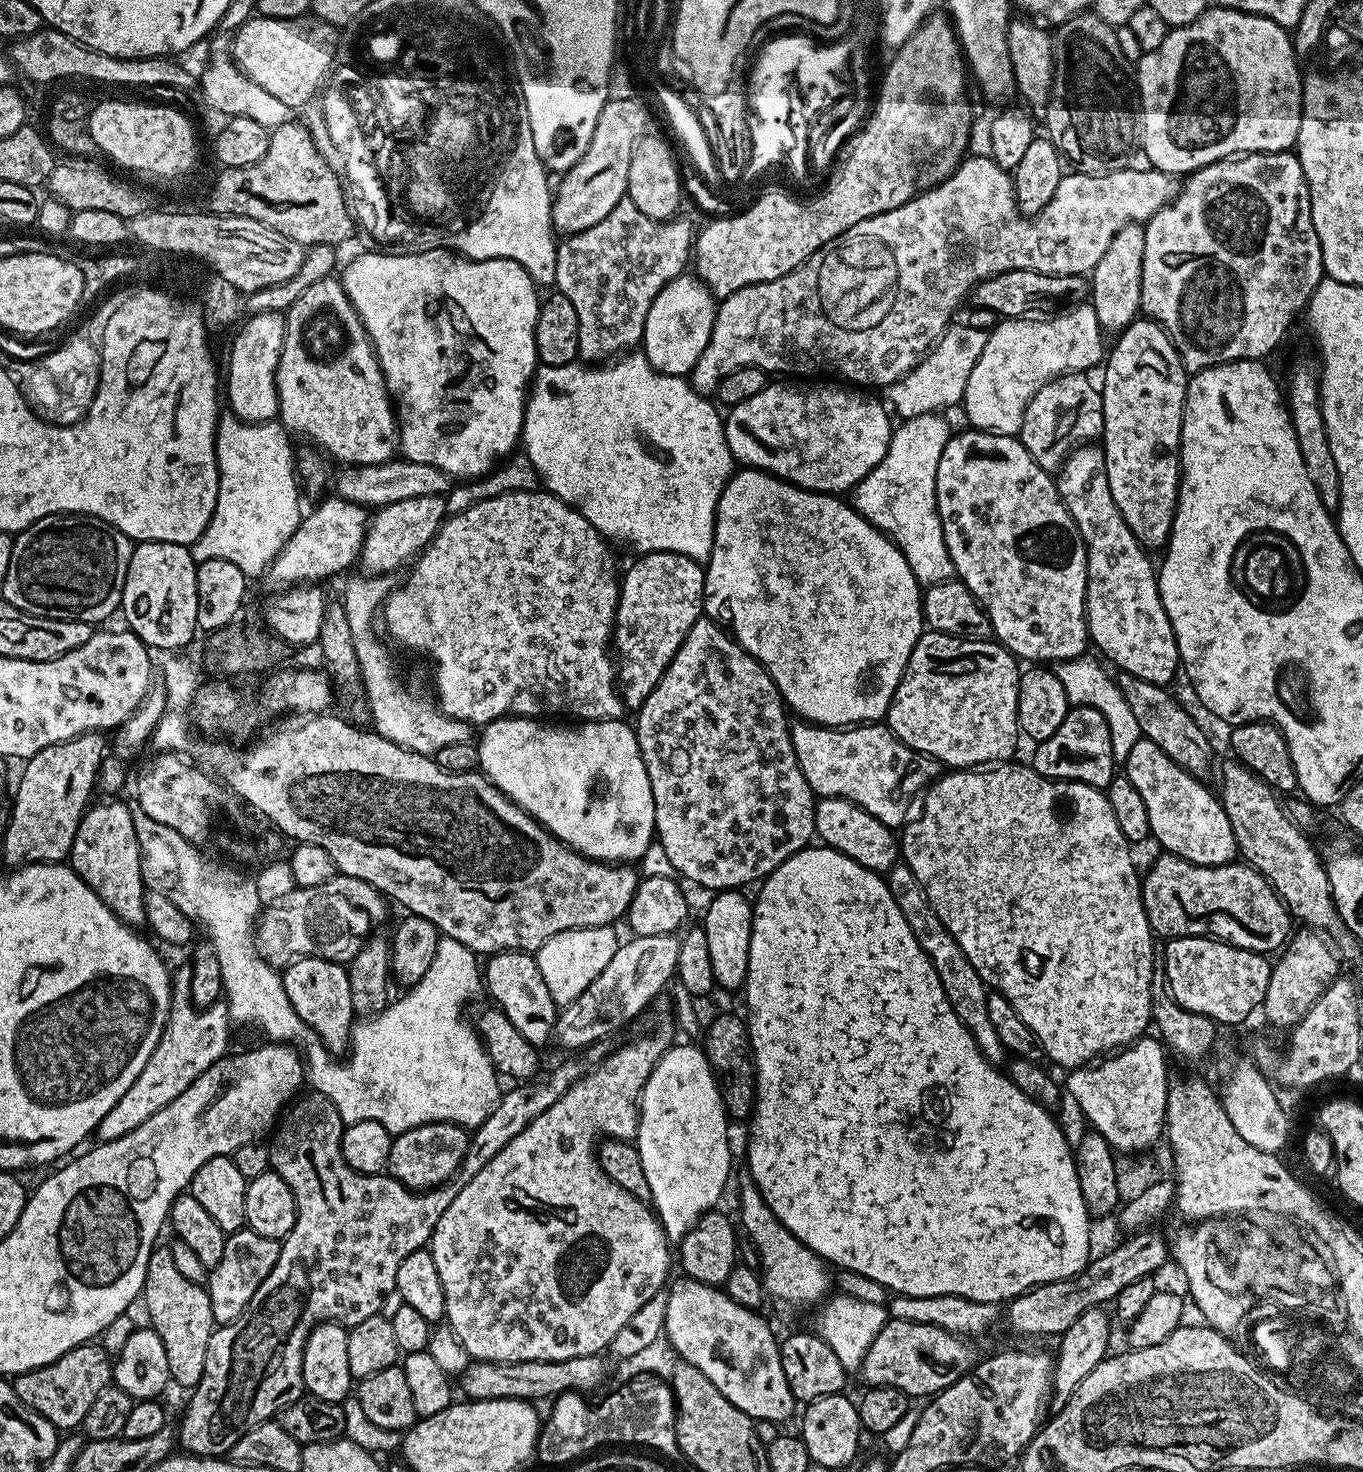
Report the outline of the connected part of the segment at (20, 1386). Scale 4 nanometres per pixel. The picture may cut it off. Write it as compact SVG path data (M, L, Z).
M99 1343L78 1345L54 1362L29 1372L22 1372L11 1381L12 1389L30 1410L42 1414L58 1430L76 1430L83 1425L86 1414L101 1391L113 1383L113 1361L99 1348Z

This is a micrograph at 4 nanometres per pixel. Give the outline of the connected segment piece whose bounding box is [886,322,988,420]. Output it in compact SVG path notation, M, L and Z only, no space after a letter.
M965 322L950 324L947 331L907 375L887 385L889 407L905 420L944 410L940 408L954 403L957 405L963 399L970 370L977 364L987 341L988 332L985 330L972 328Z

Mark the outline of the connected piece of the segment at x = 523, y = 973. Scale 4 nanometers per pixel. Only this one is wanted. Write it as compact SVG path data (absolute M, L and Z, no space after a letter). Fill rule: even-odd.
M498 952L489 955L487 960L488 965L485 963L482 968L482 980L486 985L486 992L489 992L497 1000L493 1001L504 1012L506 1018L517 1027L519 1034L522 1034L529 1043L535 1046L542 1046L547 1040L551 1041L554 1036L558 1005L538 970L535 955L526 952Z

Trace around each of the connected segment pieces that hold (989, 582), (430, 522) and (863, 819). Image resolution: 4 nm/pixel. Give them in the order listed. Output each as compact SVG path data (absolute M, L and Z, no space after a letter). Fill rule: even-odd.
M967 430L949 435L946 446L942 450L942 458L938 458L938 474L936 475L936 509L942 522L942 534L946 538L946 550L952 559L952 571L960 583L979 600L988 620L992 623L992 636L1003 644L1013 656L1024 662L1055 662L1059 660L1078 659L1086 652L1090 644L1088 634L1088 618L1086 615L1086 597L1088 595L1088 551L1084 549L1084 540L1066 506L1061 502L1056 489L1055 479L1040 469L1038 462L1028 453L1026 446L1016 436L1003 436L997 432L981 432Z
M427 496L426 498L406 498L406 502L394 502L385 508L377 508L371 513L368 529L364 535L364 544L360 547L359 563L364 563L363 571L373 576L395 573L395 568L403 566L406 560L411 561L436 536L441 524L446 519L445 497Z
M825 796L816 800L816 836L827 847L854 858L871 872L886 874L901 859L898 836L893 829L887 828L874 814L859 808L854 802L837 796Z

